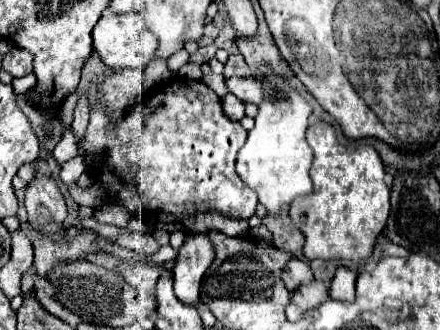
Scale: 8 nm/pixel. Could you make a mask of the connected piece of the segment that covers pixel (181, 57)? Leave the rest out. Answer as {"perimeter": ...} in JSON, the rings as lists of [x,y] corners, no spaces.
{"perimeter":[[[179,50],[179,52],[175,52],[169,60],[167,60],[167,66],[169,66],[169,70],[175,74],[185,62],[189,60],[189,54],[187,54],[187,50]]]}

